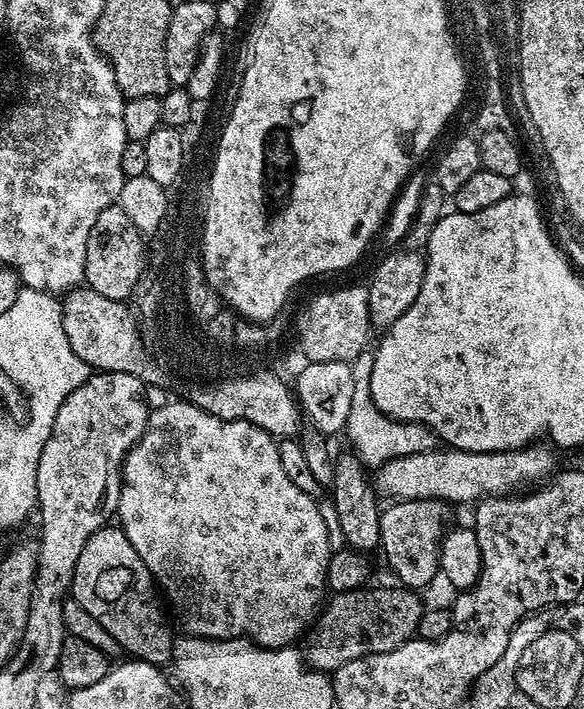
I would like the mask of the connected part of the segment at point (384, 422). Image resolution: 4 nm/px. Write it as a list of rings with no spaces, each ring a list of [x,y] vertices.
[[[364,351],[357,360],[351,361],[354,374],[354,402],[350,402],[350,418],[346,436],[352,439],[351,447],[365,466],[375,470],[388,460],[394,460],[399,456],[410,456],[419,452],[427,452],[433,447],[434,437],[432,431],[425,424],[415,424],[409,420],[391,420],[372,401],[370,394],[370,374],[374,356],[371,351]]]

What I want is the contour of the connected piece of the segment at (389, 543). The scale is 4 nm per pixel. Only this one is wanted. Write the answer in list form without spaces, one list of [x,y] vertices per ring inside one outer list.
[[[398,500],[380,513],[380,548],[397,576],[409,590],[421,590],[440,572],[440,542],[444,539],[443,500]]]

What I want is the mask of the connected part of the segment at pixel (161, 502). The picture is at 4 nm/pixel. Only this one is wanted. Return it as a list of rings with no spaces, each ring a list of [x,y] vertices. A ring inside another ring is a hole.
[[[180,398],[173,401],[173,404],[164,404],[161,408],[153,407],[149,411],[146,430],[126,454],[124,466],[120,469],[119,527],[124,529],[130,546],[138,550],[138,558],[146,562],[153,581],[162,589],[163,595],[172,599],[172,604],[188,631],[185,633],[206,640],[247,638],[259,644],[261,648],[282,648],[291,645],[292,639],[296,635],[299,637],[309,627],[310,621],[317,615],[325,599],[323,588],[326,588],[328,578],[328,561],[334,551],[334,545],[328,541],[329,521],[319,512],[314,497],[302,494],[302,490],[298,490],[298,486],[294,486],[294,482],[286,478],[286,470],[282,470],[280,449],[269,432],[245,420],[223,420],[202,410],[197,404],[185,402]]]

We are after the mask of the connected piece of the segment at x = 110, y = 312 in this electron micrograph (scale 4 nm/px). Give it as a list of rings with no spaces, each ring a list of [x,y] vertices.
[[[77,286],[63,293],[62,307],[62,326],[66,330],[66,338],[70,338],[74,354],[78,354],[78,358],[82,358],[82,362],[86,362],[89,369],[101,372],[136,372],[137,369],[152,372],[151,362],[146,362],[144,352],[140,352],[140,344],[136,344],[132,320],[128,320],[128,312],[124,312],[124,308],[116,308],[116,300],[102,298],[102,294],[98,294],[90,287]]]

